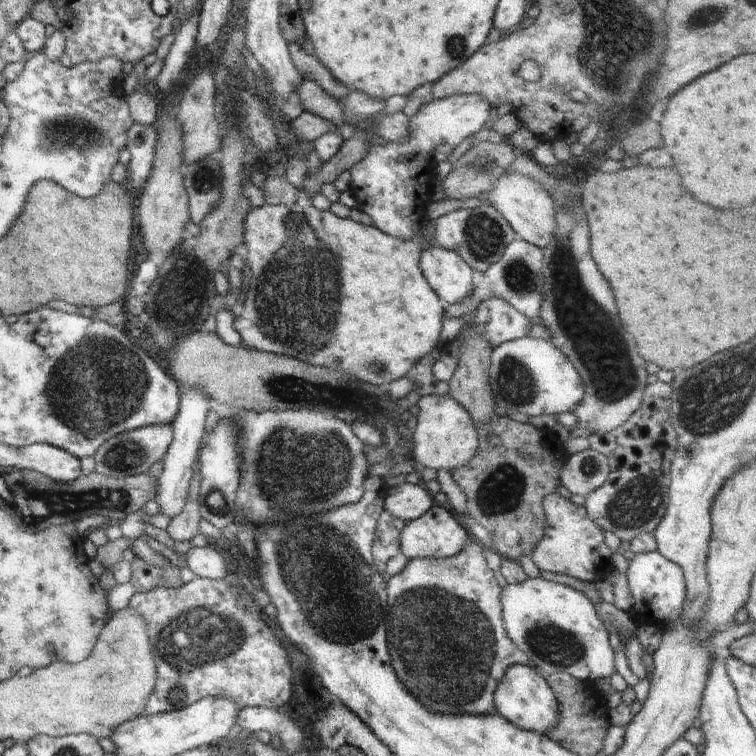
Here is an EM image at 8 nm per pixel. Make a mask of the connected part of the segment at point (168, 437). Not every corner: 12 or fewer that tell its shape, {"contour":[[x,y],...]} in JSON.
{"contour":[[170,424],[105,440],[93,455],[108,477],[146,473],[163,461]]}

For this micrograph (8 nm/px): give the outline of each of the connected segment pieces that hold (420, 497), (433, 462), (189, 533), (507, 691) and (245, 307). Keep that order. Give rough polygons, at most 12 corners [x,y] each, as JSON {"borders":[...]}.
{"borders":[[[405,482],[389,489],[383,510],[408,523],[434,498]],[[421,396],[414,464],[454,472],[478,452],[475,422],[450,396]],[[200,460],[182,512],[165,529],[177,541],[192,541],[201,520]],[[510,666],[496,688],[497,714],[546,735],[558,700],[545,676]],[[244,220],[241,342],[374,386],[437,348],[420,242]]]}

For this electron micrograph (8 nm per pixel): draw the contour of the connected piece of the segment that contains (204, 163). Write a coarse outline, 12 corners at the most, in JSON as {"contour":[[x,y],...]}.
{"contour":[[215,155],[184,166],[190,221],[220,204]]}

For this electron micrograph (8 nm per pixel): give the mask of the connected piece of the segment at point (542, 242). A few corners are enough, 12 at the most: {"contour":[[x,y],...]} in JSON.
{"contour":[[508,171],[489,201],[518,238],[546,248],[557,206],[540,182]]}

